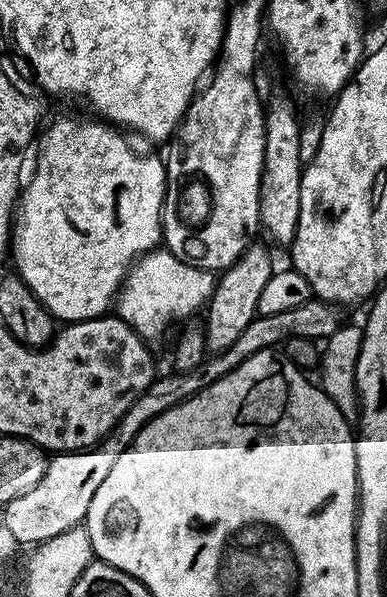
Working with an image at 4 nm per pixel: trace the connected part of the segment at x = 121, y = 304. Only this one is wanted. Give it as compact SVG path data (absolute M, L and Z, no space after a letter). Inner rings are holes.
M154 249L142 255L125 274L125 281L115 300L116 314L135 329L140 339L154 341L176 319L185 319L208 304L215 279L210 272L179 261L168 249Z

